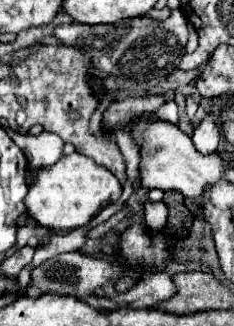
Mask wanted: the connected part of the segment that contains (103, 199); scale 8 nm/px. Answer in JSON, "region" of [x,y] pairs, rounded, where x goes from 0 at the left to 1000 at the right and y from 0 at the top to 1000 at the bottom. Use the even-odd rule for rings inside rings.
{"region":[[[316,466],[154,528],[111,595],[111,656],[197,706],[316,706],[376,687],[444,632],[496,620],[513,595],[521,571],[462,515]]]}

